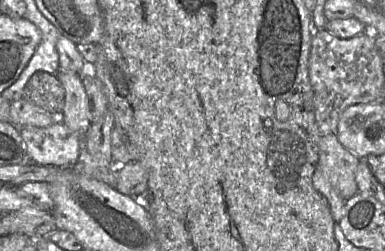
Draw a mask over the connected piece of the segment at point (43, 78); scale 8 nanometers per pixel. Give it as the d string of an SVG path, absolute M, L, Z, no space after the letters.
M35 72L26 83L22 98L34 105L59 116L64 107L64 89L56 74Z

